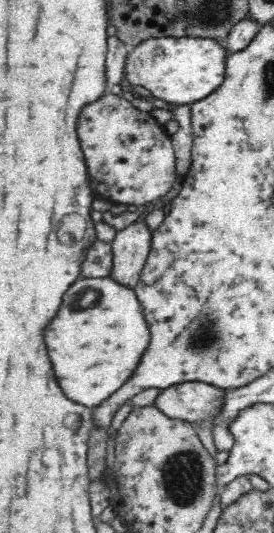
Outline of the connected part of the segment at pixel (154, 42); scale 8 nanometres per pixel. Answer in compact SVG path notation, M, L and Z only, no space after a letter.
M159 37L140 42L135 48L131 49L126 58L126 79L134 85L142 85L152 96L164 99L176 105L191 105L195 101L200 101L208 94L214 93L225 78L227 57L227 47L213 37Z

